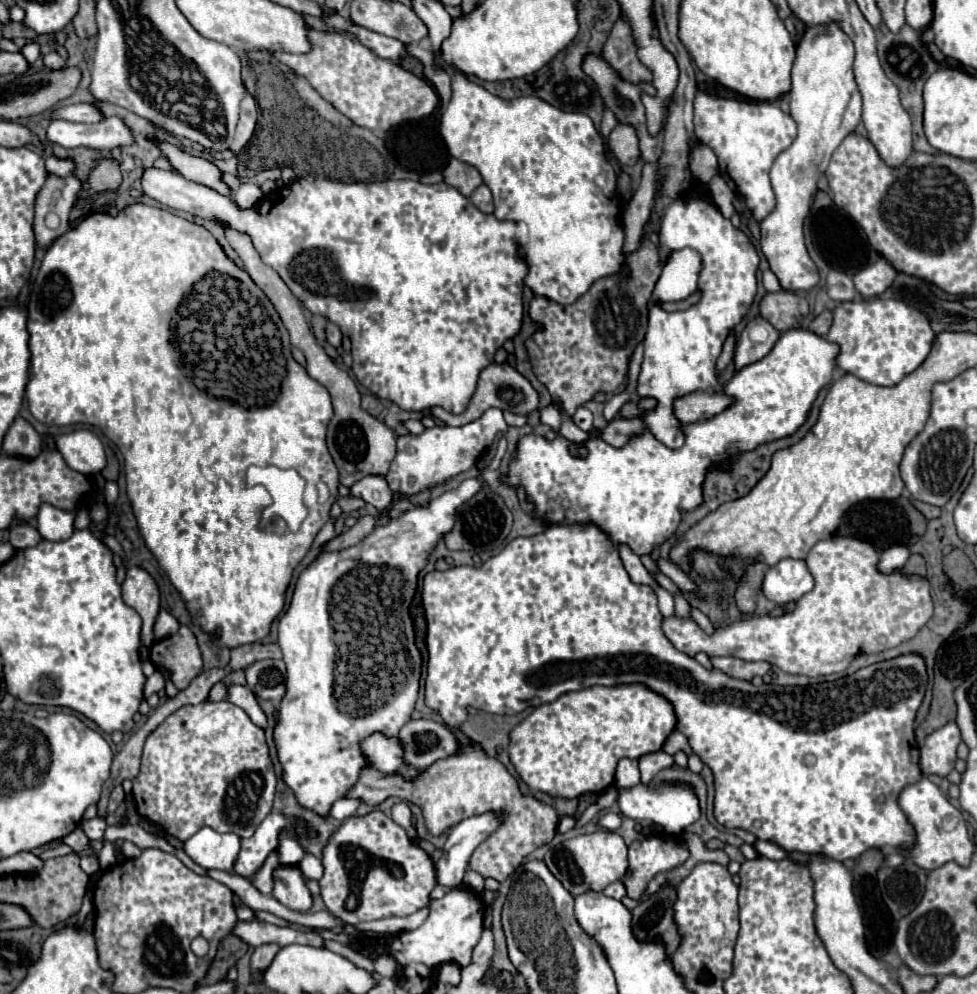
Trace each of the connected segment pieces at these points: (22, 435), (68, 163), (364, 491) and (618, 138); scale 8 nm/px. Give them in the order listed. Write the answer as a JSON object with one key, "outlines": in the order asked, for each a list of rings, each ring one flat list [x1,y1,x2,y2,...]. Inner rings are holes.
{"outlines":[[[17,417,3,439,3,453,35,457,41,451,41,445,43,445,43,439,33,429,33,425,29,421,25,421,23,417]],[[51,155,47,159,47,171,51,175,57,175,57,177,67,177,67,175,71,175,75,171,75,161,71,157,63,157,61,159,61,157]],[[369,475,357,481,351,487,351,497,361,497,365,503,373,505,377,511,383,511,385,507,389,507,393,499,385,477,379,477,379,475]],[[617,125,609,135,609,149,623,165,635,165,639,161,639,145,633,127]]]}

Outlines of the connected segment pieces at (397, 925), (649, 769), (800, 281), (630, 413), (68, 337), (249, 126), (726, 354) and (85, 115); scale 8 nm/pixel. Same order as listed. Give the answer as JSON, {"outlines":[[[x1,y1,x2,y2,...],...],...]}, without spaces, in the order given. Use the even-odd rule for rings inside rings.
{"outlines":[[[429,907,419,909,417,913,409,917,389,917,381,921,371,921,371,923,361,923,359,929,371,929,371,931,389,931,389,933,399,933,399,931,411,931,419,927,429,915]],[[655,751,655,753,649,753,649,755,643,755,639,759,639,771,641,771,641,783,647,785,661,769,667,769,671,767,673,763,673,757,667,755,665,751]],[[837,23,805,29,797,43,797,59,791,69,791,117,799,133,771,167,777,205,761,223,761,251,783,291,807,291,819,283,819,269,803,241,803,219,811,209,817,179,825,173,833,151,861,121,861,93,855,85,851,65,853,43]],[[637,399,635,403,625,403,623,405,623,409,621,409,621,413,623,413,623,417,639,417,641,413,643,413,643,409,651,409,651,407,655,407,655,401,653,399]],[[133,203,133,205,127,205,127,207,125,207,125,209,123,209,123,211,119,211,119,213,117,213,117,215,115,215,115,217,111,217,111,215,109,215,109,213,101,213,101,211,97,211,97,213,91,213,91,215,87,215,87,217,85,217,85,219,81,219,81,223,79,223,79,225,77,225,77,227,73,227,73,229,69,229,69,231,67,231,67,233,65,233,65,235,61,235,61,237,59,237,59,239,57,239,57,241,55,241,55,243,53,243,53,245,51,245,51,247,49,247,49,249,47,249,47,253,45,253,45,257,43,257,43,261,41,261,41,267,39,267,39,273,37,273,37,277,35,277,35,285,33,285,33,291,31,291,31,293,29,293,29,303,27,303,27,313,29,313,29,319,27,319,27,331,29,331,29,351,31,351,31,371,29,371,29,383,27,383,27,387,26,387,26,391,25,391,25,398,26,398,26,400,27,400,27,401,29,401,29,409,31,409,31,413,33,413,33,417,35,417,35,419,37,419,37,421,41,421,41,423,49,423,49,425,73,425,73,423,87,423,87,425,93,425,93,427,99,427,99,429,101,429,101,431,103,431,103,435,105,435,105,437,107,437,107,439,111,439,111,441,113,441,113,443,115,443,115,445,117,445,117,447,119,447,119,449,121,449,121,453,123,453,123,457,125,457,125,477,127,477,127,495,129,495,129,501,131,501,131,507,133,507,133,513,135,513,135,517,137,517,137,525,139,525,139,531,141,531,141,535,143,535,143,539,145,539,145,545,147,545,147,547,149,547,149,551,151,551,151,553,153,553,153,555,155,555,155,559,157,559,157,561,159,561,159,565,161,565,161,569,163,569,163,571,165,571,165,573,167,573,167,577,169,577,169,579,171,579,171,583,173,583,173,585,175,585,175,589,177,589,177,591,179,591,179,593,181,593,181,597,183,597,183,599,185,599,185,603,187,603,187,609,189,609,189,611,191,611,191,613,193,613,193,615,197,615,197,619,195,619,195,621,197,621,197,623,199,623,199,625,201,625,201,629,203,629,203,631,207,631,207,633,213,633,213,631,215,631,215,629,221,629,221,643,223,643,223,645,225,645,225,647,229,647,229,649,233,649,233,647,239,647,239,645,245,645,245,643,255,643,255,641,261,641,261,639,263,639,263,637,267,637,267,635,269,635,269,629,271,629,271,623,273,623,273,619,275,619,275,617,277,617,277,615,279,615,279,613,281,613,281,611,283,611,283,605,285,605,285,591,287,591,287,585,289,585,289,581,291,581,291,575,293,575,293,569,295,569,295,567,297,567,297,565,299,565,299,563,301,563,301,559,303,559,303,557,305,557,305,553,307,553,307,551,309,551,309,547,311,547,311,543,313,543,313,539,315,539,315,535,317,535,317,533,319,533,319,529,321,529,321,527,323,527,323,525,325,525,325,523,327,523,327,521,329,521,329,513,331,513,331,505,333,505,333,503,335,503,335,499,337,499,337,487,339,487,339,475,337,475,337,467,335,467,335,463,333,463,333,459,331,459,331,455,329,455,329,451,327,451,327,445,325,445,325,431,327,431,327,423,329,423,329,419,331,419,331,415,333,415,333,409,331,409,331,399,329,399,329,391,327,391,327,389,325,389,325,387,323,387,323,385,321,385,321,383,317,383,317,381,315,381,315,379,311,379,311,377,309,377,309,375,307,375,307,371,305,371,305,367,301,367,301,365,299,365,299,363,297,363,297,361,295,361,295,359,293,359,293,355,291,355,291,343,289,343,289,333,287,333,287,329,285,329,285,325,283,325,283,321,281,321,281,317,279,317,279,313,277,313,277,311,275,311,275,307,273,307,273,303,271,303,271,301,269,301,269,297,267,297,267,295,265,295,265,293,263,293,263,291,261,291,261,289,259,289,259,287,257,287,257,285,255,285,255,283,253,283,253,281,251,281,251,277,249,277,249,275,247,275,247,271,245,271,245,269,243,269,243,267,239,267,239,265,237,265,237,263,235,263,235,261,233,261,233,259,231,259,231,257,229,257,229,255,227,255,227,253,225,253,225,249,223,249,223,247,221,247,221,245,219,245,219,241,217,241,217,239,215,239,215,237,213,237,213,235,211,235,211,233,209,233,209,231,207,231,207,229,205,229,205,227,203,227,203,225,197,225,197,223,191,223,191,221,187,221,187,219,183,219,183,217,177,217,177,215,173,215,173,213,169,213,169,211,163,211,163,209,159,209,159,207,151,207,151,205,143,205,143,203],[209,273,219,273,219,285,207,285,207,287,205,287,205,285,203,285,203,289,201,289,201,291,199,291,199,297,195,297,195,293,193,293,193,285,195,285,195,283,197,283,197,281,201,281,201,279,205,279,205,277,207,277,207,275,209,275],[227,277,233,277,233,281,235,281,235,297,225,297,225,293,221,293,221,291,225,291,225,289,227,289,227,281,225,281,225,279,227,279],[321,481,323,481,323,483,325,483,325,485,327,485,327,487,329,487,329,491,331,491,331,497,329,497,329,503,319,503,319,501,317,501,317,483,321,483],[275,519,283,519,283,521,285,521,285,525,287,525,287,529,289,529,289,531,291,531,291,533,283,533,283,529,281,529,281,527,267,527,267,525,269,525,269,523,275,523]],[[247,95,241,103,241,117,239,117,239,125,237,125,237,133,235,133,235,141,231,145,231,151,239,153,245,147,245,143,253,135,255,121,257,121,257,105,255,105,253,97]],[[727,335,725,343,723,343,723,351,721,351,719,359,717,359,717,373,723,373,725,367,733,361,733,345,735,345,735,337]],[[69,105,69,107,61,107,57,111,53,111,51,119,67,119,67,121,75,121,75,123,95,123,101,121,101,113,97,111,97,107,93,105]]]}

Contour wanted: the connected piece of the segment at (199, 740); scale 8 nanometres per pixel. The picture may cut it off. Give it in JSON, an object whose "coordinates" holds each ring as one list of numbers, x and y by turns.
{"coordinates":[[221,701,221,703,199,703,199,705,185,705,179,711,175,711,173,715,169,715,169,719,165,719,145,741,143,747,143,757,141,757,141,771,139,775,133,779,133,799,135,799,135,809,137,813,147,819,151,825,163,829,165,833,177,837,177,839,189,839,191,835,195,835,201,827,211,827,219,833,235,833,241,839,249,839,255,833,255,827,259,827,259,823,267,817,267,813,271,811,273,805,273,797,275,797,275,773,273,773,273,765,269,761,269,747,265,743,265,733,261,727,253,725,253,721,247,717,247,713,243,709,239,709,233,703]]}

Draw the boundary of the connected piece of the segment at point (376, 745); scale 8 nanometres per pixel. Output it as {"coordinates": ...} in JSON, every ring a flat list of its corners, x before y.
{"coordinates":[[371,735,363,741,363,755,367,755,369,767,375,767,383,773,403,773,403,777,415,777,417,769,403,767,403,751,399,751,397,739,387,739,383,735]]}

